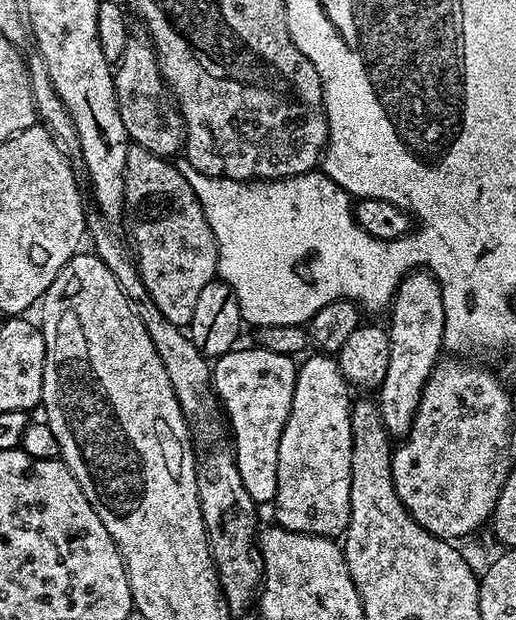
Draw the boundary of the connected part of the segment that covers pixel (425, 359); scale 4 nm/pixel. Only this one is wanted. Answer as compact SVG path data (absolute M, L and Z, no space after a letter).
M413 270L401 280L396 287L396 295L392 297L390 313L392 317L386 323L389 336L389 365L386 366L385 376L382 378L378 391L375 393L376 408L384 423L384 429L389 437L403 438L407 436L412 425L412 419L420 405L424 393L424 384L428 380L433 368L436 367L442 356L444 340L444 307L442 306L442 290L436 277L427 270Z

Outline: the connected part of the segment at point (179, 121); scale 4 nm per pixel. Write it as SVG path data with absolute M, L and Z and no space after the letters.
M129 39L122 58L114 65L112 81L116 91L118 110L122 118L122 126L126 126L128 138L132 144L141 144L146 150L150 150L155 156L172 158L172 155L179 153L184 146L184 120L180 116L180 110L176 107L175 100L167 84L164 83L160 67L156 62L156 54L152 45L147 39Z

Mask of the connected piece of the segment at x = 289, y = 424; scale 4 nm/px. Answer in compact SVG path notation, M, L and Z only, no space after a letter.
M312 354L296 369L290 414L278 442L278 490L274 501L275 523L291 532L310 532L313 536L336 538L348 526L350 518L350 426L349 383L344 379L337 361L328 354Z

